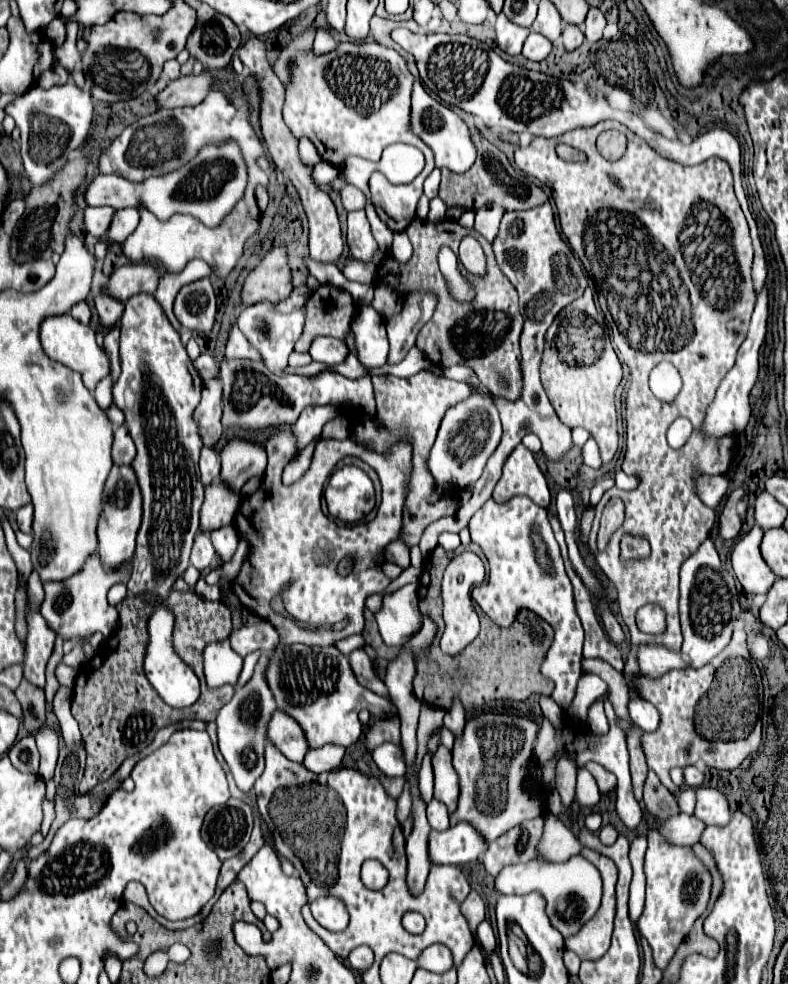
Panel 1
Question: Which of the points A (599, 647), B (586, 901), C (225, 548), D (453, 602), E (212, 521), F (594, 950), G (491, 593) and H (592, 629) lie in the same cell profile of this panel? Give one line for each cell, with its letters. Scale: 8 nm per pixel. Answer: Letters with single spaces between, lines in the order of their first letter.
A H
B
C
D
E
F
G

